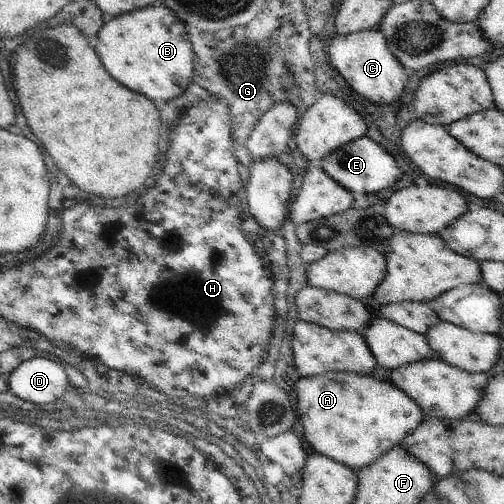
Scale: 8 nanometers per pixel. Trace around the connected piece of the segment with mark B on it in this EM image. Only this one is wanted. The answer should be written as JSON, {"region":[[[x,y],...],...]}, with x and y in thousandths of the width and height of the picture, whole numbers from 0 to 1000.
{"region":[[[290,12],[212,36],[192,73],[188,101],[222,155],[298,198],[345,198],[379,165],[387,107],[373,54],[353,44],[333,14]]]}

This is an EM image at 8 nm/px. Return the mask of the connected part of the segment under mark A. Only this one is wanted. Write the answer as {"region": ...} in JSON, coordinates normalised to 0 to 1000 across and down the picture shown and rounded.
{"region":[[[655,736],[631,746],[595,748],[587,758],[587,790],[595,863],[603,861],[607,869],[603,885],[611,881],[615,895],[659,909],[704,933],[746,917],[746,911],[762,905],[776,889],[794,883],[798,869],[813,861],[843,829],[833,806],[810,782],[802,782],[778,758],[746,752],[736,742]]]}

